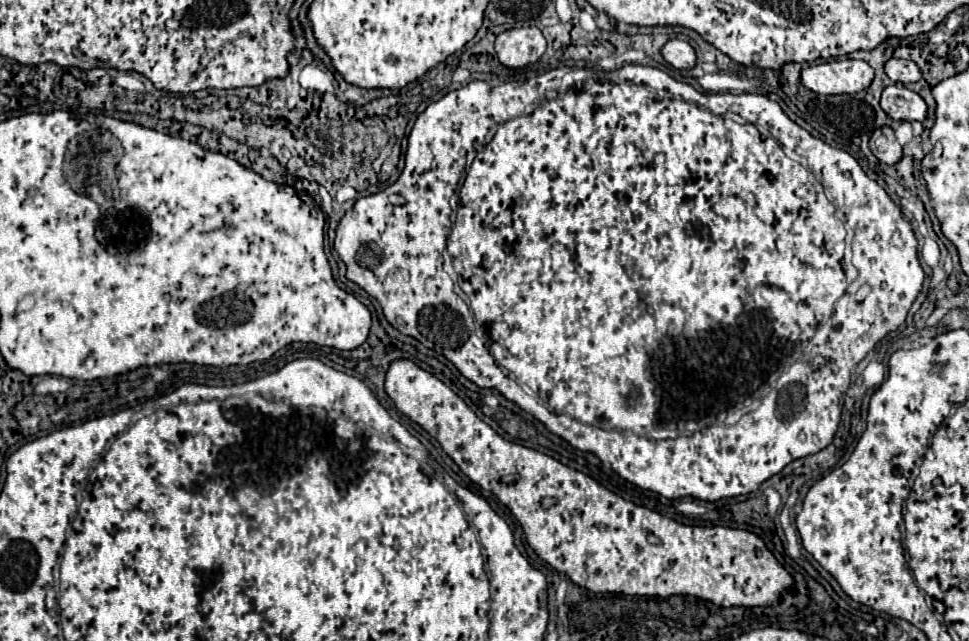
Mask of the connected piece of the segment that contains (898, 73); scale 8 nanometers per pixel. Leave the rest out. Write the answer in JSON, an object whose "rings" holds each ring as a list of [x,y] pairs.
{"rings":[[[893,58],[893,60],[889,60],[889,64],[885,64],[885,74],[893,82],[903,82],[903,84],[917,82],[921,78],[919,66],[915,62],[911,62],[911,60],[899,60],[899,58]]]}

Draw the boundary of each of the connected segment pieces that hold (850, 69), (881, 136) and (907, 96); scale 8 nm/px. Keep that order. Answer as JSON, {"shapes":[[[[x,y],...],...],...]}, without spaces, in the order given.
{"shapes":[[[[835,60],[801,70],[801,84],[817,94],[853,94],[873,80],[873,68],[863,60]]],[[[885,126],[885,128],[877,128],[873,134],[871,134],[871,140],[869,140],[869,148],[871,152],[885,164],[895,164],[901,160],[903,156],[903,148],[901,144],[897,142],[895,138],[895,132]]],[[[893,84],[883,90],[881,108],[893,120],[907,120],[907,122],[923,120],[927,114],[925,100],[917,92],[905,88],[903,84]]]]}

